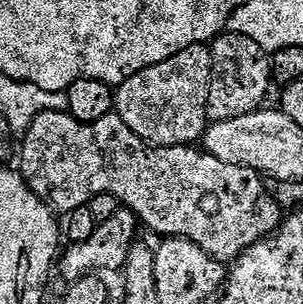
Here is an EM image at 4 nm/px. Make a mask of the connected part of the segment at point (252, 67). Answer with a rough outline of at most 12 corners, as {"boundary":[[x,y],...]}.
{"boundary":[[244,34],[213,41],[206,119],[259,111],[271,53]]}

